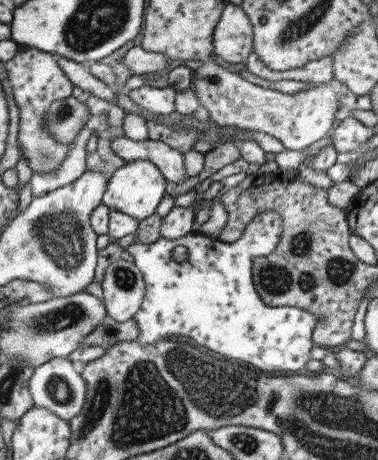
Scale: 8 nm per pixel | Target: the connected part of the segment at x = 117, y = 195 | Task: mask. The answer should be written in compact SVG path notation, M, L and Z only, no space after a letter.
M142 159L126 161L123 166L111 171L106 192L102 196L102 204L136 219L148 218L155 213L158 204L165 197L166 181L154 163Z

